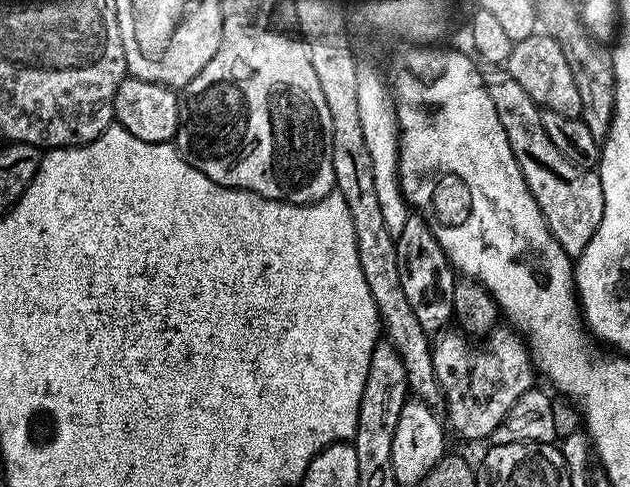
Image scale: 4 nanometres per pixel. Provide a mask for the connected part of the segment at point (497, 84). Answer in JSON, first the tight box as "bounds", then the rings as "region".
{"bounds":[481,65,604,257],"region":[[[505,65],[481,68],[482,80],[488,89],[488,97],[492,97],[492,105],[496,105],[496,117],[500,117],[500,125],[504,125],[504,133],[508,133],[508,145],[512,145],[512,153],[516,153],[516,161],[520,165],[520,173],[524,173],[524,181],[556,241],[560,241],[560,249],[571,257],[577,257],[588,249],[588,241],[600,229],[600,221],[604,217],[604,189],[600,185],[597,170],[572,165],[556,145],[552,145],[552,137],[544,130],[542,111],[538,104],[528,97],[527,91],[512,78]]]}

